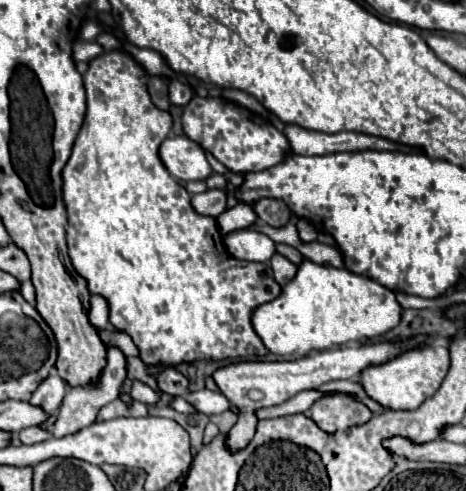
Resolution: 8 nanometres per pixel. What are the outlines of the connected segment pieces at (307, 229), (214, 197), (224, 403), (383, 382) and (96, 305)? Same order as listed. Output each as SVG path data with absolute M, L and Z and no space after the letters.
M304 218L298 220L298 234L300 234L300 238L304 242L316 240L316 228L314 228L314 224L310 220L304 220Z
M214 188L214 190L206 190L202 194L194 194L192 204L194 204L196 212L216 218L218 214L222 214L226 210L226 192L220 188Z
M204 388L204 390L198 390L198 392L186 394L184 398L186 398L200 414L206 414L206 416L210 416L210 414L222 414L222 412L226 412L226 410L230 408L230 400L228 400L222 392L218 392L218 390L208 390L208 388Z
M422 344L418 348L410 348L392 360L376 366L368 366L360 372L360 384L364 392L376 400L382 408L392 410L414 410L418 404L422 404L426 398L430 398L442 384L446 372L450 366L448 348L438 346L438 354L430 344Z
M92 294L90 304L92 304L92 306L90 306L90 312L88 312L90 322L92 322L98 330L106 328L106 326L108 326L108 316L110 316L106 298L104 298L104 296L98 296L98 294Z

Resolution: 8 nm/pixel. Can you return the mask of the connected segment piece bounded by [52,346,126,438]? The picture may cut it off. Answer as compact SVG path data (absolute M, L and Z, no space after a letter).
M108 346L108 364L102 372L102 380L98 384L94 384L94 388L70 388L62 400L62 406L58 410L58 418L56 422L52 424L52 434L56 438L62 438L62 436L70 436L86 426L90 426L92 422L96 422L96 416L98 416L98 410L116 400L120 396L120 388L126 380L126 356L120 348L116 346Z

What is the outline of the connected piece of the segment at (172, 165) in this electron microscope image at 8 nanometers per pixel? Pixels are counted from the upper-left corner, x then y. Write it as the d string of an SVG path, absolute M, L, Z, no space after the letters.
M186 134L168 136L160 144L160 160L174 178L184 182L206 180L212 172L204 150Z

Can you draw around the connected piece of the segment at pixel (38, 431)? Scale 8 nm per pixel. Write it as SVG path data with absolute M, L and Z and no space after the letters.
M30 426L30 428L24 428L24 430L20 432L20 440L22 440L22 444L38 444L38 442L48 440L50 436L52 436L50 430L40 428L40 426Z

